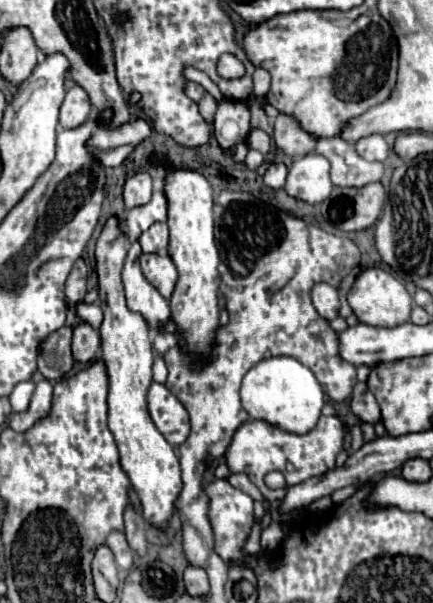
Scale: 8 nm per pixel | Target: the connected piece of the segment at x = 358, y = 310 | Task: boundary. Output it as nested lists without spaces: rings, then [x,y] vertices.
[[[378,267],[364,269],[358,275],[358,279],[354,281],[346,299],[348,299],[348,305],[352,307],[354,315],[358,317],[358,321],[366,323],[366,325],[372,325],[372,327],[402,325],[410,319],[410,311],[412,311],[412,297],[406,291],[406,287],[400,281],[396,281],[390,273],[386,273]]]

